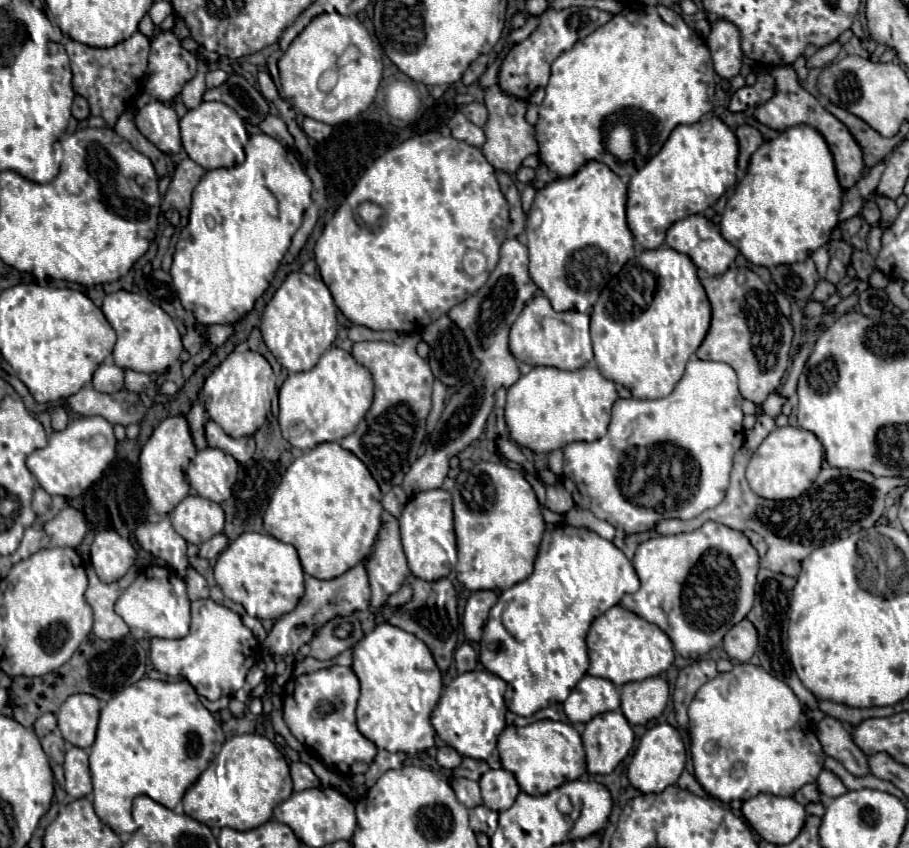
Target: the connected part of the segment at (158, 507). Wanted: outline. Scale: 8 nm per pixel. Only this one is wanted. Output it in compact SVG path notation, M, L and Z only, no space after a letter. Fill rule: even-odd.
M183 415L167 417L165 421L161 421L159 427L149 437L149 441L145 443L145 447L141 449L141 455L139 455L141 485L143 485L143 491L145 491L149 505L159 515L171 513L175 509L175 505L179 505L179 501L183 501L183 497L189 495L189 481L187 481L185 471L187 471L189 461L195 455L197 455L197 449L191 441L189 425L187 425L187 419Z

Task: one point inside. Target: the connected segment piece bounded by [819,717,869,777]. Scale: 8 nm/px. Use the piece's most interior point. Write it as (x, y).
(837, 743)

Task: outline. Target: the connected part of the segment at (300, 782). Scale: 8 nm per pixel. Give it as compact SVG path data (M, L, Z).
M293 763L291 765L291 777L295 783L295 791L303 791L303 789L311 789L311 787L319 785L319 779L311 771L311 767L305 763Z

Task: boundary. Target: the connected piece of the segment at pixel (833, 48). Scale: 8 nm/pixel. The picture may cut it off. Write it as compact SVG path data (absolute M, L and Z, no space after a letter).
M833 43L833 45L827 45L825 49L819 49L813 57L807 57L807 69L815 69L815 67L823 67L823 65L831 63L837 57L839 49L841 49L839 43Z

